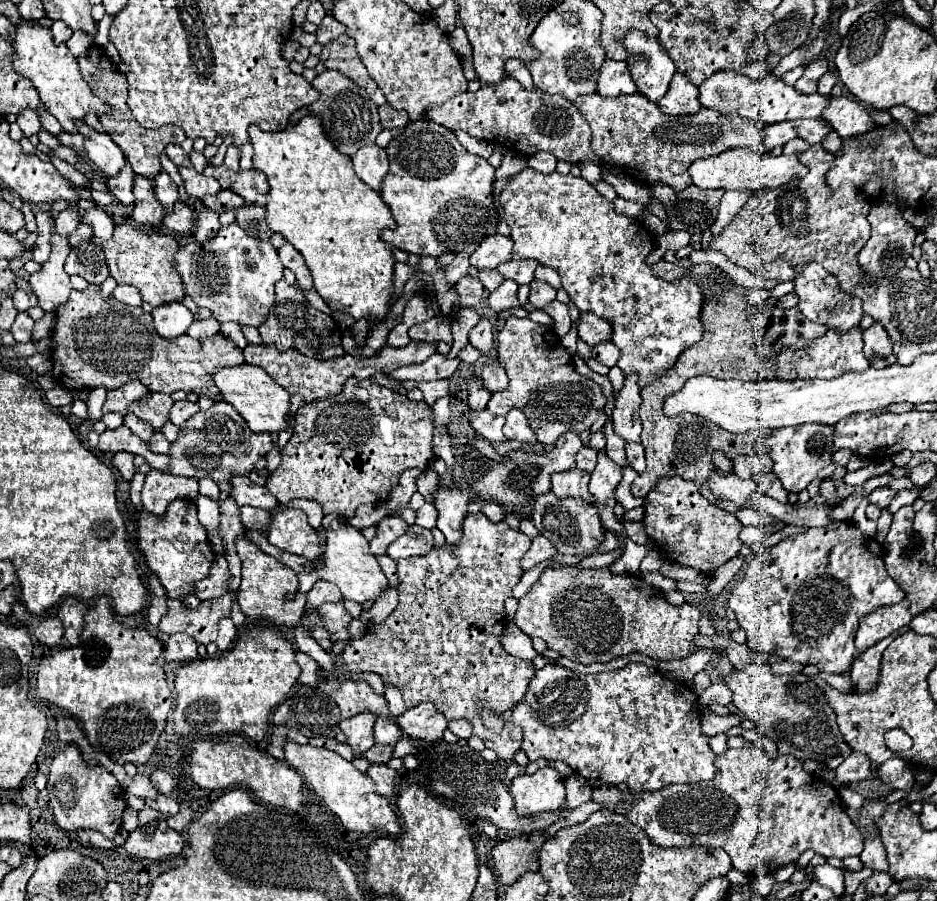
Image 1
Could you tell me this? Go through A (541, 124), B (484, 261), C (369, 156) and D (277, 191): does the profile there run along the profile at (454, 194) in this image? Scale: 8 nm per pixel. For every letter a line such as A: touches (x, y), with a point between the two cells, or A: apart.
A: touches (439, 124)
B: touches (488, 236)
C: touches (388, 168)
D: touches (386, 227)

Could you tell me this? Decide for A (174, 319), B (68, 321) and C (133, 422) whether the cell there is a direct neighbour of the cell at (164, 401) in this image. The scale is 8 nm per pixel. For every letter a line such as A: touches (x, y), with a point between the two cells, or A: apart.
A: apart
B: touches (160, 392)
C: touches (142, 420)

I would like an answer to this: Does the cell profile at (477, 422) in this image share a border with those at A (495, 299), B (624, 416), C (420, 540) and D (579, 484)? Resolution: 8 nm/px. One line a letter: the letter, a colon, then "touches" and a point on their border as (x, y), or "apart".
A: apart
B: apart
C: apart
D: apart

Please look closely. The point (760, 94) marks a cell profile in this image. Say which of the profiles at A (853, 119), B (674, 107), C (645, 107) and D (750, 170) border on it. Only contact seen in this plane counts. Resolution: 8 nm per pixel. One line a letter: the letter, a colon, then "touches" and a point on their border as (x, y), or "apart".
A: touches (826, 107)
B: touches (698, 97)
C: touches (734, 114)
D: apart

